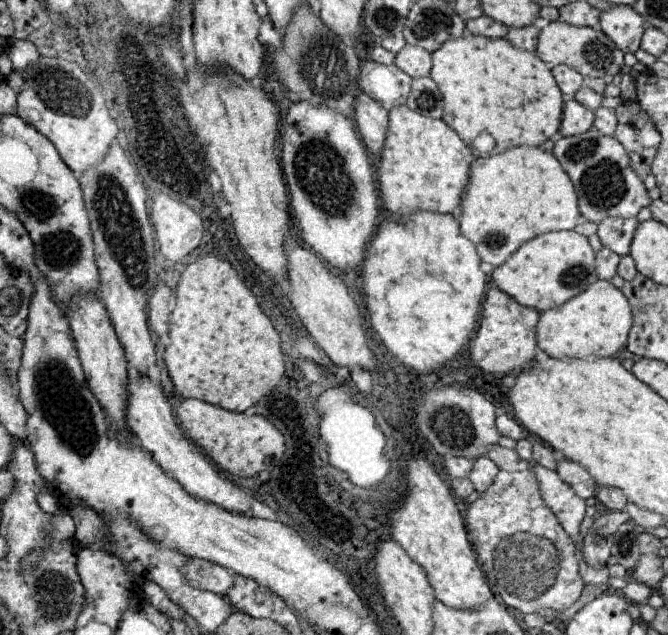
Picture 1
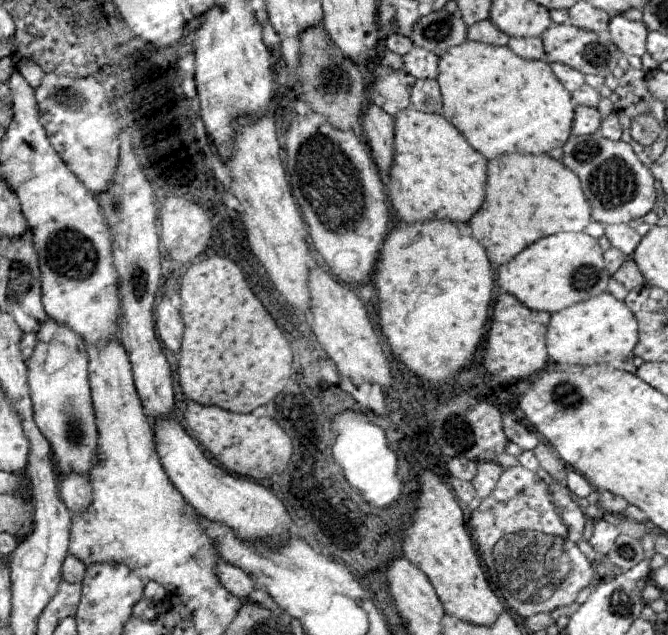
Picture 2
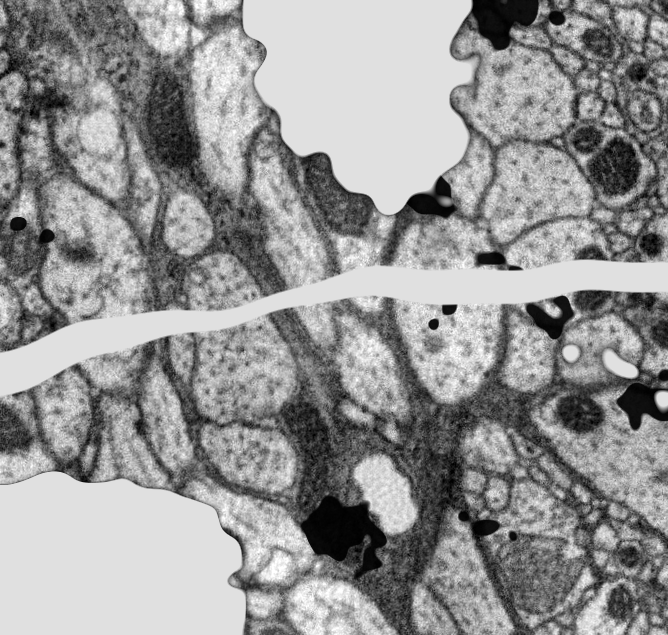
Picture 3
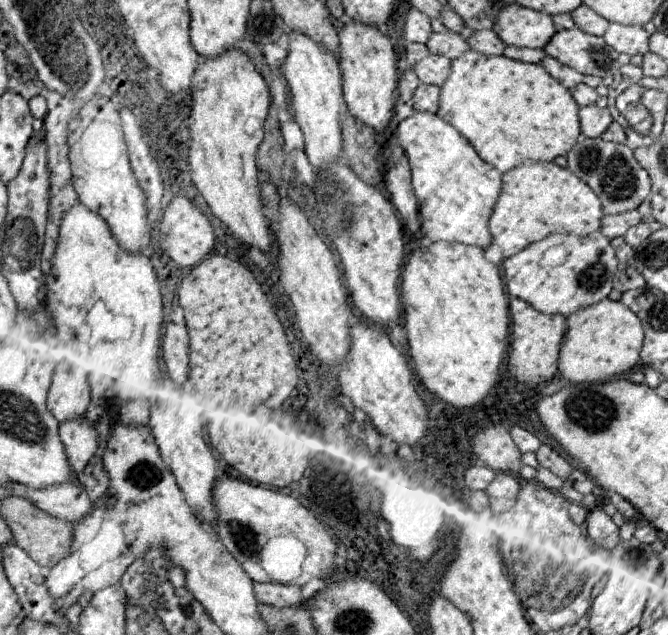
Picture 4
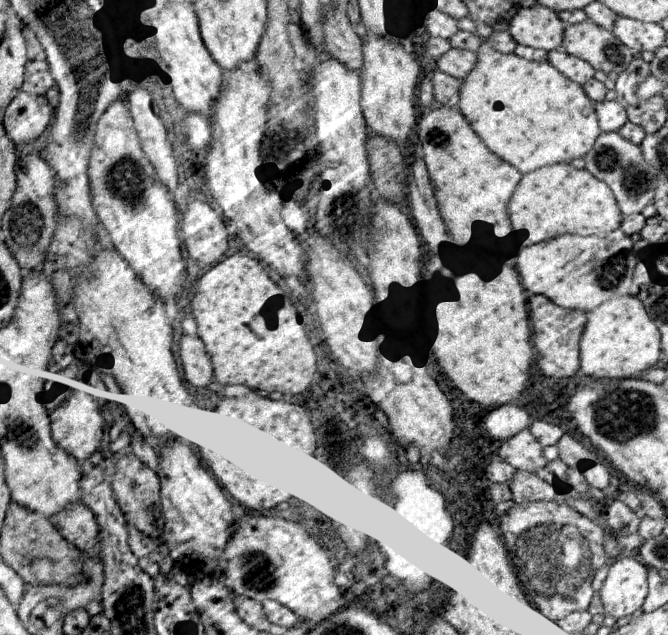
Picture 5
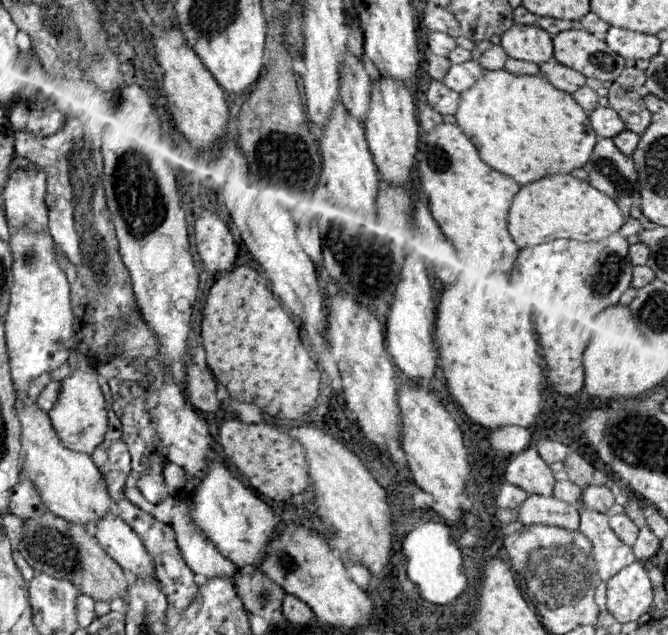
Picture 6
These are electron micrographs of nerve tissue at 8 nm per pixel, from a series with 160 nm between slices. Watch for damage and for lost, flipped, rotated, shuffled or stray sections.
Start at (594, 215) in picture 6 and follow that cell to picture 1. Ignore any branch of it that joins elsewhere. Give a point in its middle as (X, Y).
(524, 193)

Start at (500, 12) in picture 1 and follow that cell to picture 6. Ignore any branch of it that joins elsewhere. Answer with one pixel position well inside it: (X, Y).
(527, 43)

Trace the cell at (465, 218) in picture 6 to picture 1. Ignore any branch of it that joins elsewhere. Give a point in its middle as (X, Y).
(426, 166)

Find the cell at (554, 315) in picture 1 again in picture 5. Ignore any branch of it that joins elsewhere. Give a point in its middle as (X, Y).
(620, 342)

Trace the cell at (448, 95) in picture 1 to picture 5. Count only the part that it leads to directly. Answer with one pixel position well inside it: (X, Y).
(529, 113)

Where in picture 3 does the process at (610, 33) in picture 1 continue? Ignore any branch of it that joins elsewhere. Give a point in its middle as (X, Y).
(632, 23)

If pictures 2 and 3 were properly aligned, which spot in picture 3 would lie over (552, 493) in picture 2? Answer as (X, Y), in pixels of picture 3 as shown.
(553, 500)

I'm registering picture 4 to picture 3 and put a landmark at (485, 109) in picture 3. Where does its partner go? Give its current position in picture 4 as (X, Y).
(481, 125)

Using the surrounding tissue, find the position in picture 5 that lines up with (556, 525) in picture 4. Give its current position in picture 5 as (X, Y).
(569, 515)

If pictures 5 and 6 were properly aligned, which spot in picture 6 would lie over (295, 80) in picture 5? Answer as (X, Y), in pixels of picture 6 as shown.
(286, 86)

